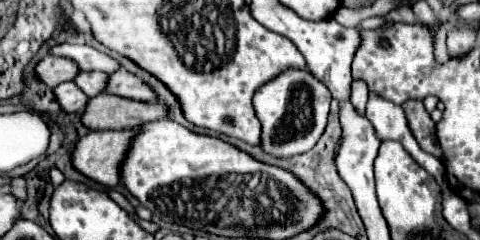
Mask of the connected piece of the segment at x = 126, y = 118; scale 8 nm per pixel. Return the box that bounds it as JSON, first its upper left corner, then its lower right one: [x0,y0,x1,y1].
[81,93,165,131]

